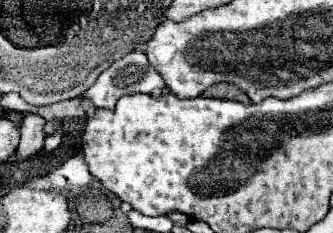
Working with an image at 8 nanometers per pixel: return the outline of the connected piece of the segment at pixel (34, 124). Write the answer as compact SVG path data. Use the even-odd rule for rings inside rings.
M26 113L24 123L20 127L22 139L20 139L20 155L16 155L16 161L26 161L30 157L34 157L42 145L44 145L44 131L42 131L44 119L32 113Z

